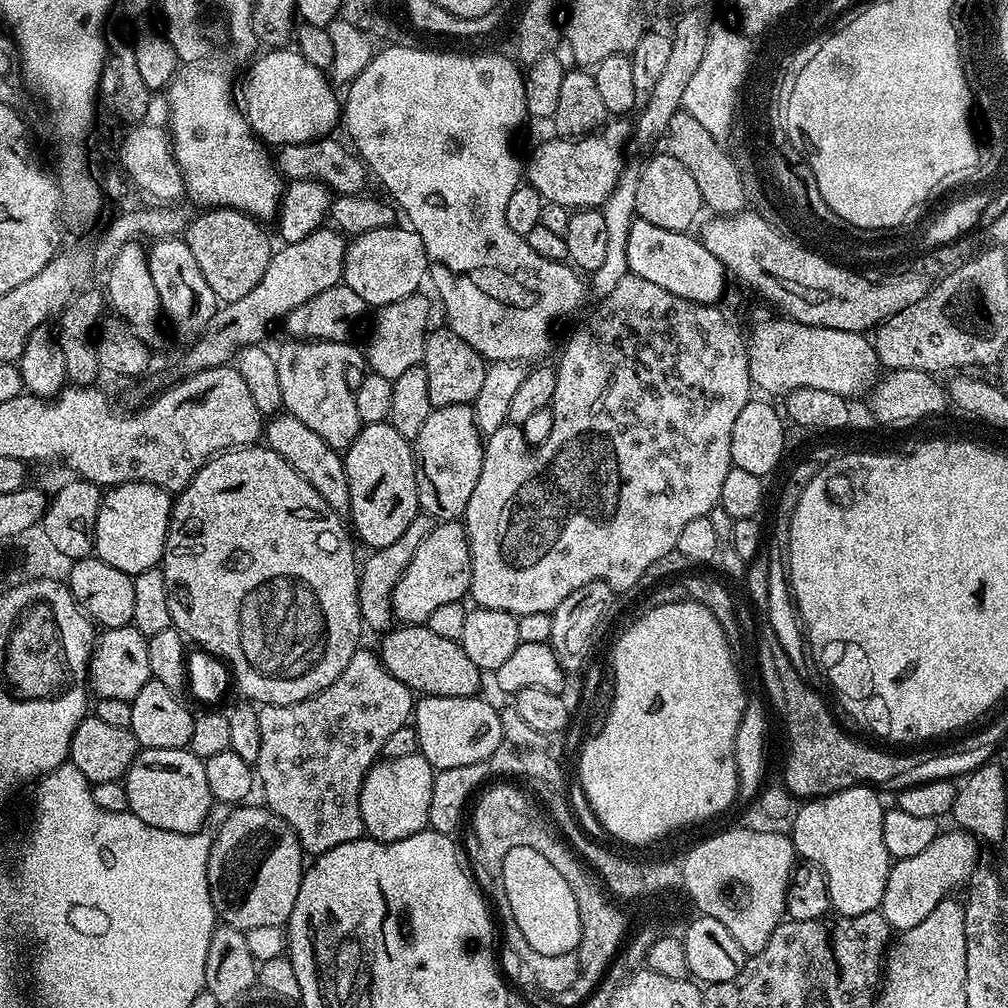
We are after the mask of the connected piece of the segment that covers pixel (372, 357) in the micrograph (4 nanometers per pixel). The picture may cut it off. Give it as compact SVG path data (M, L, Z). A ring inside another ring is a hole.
M424 294L407 296L398 302L390 302L375 313L372 333L368 336L368 368L382 374L382 378L394 381L411 368L419 368L424 363L426 338L430 331L428 319L432 316L432 304Z

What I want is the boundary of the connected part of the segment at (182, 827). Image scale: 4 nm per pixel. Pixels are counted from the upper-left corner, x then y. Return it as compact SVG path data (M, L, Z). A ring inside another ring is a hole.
M187 748L137 751L134 762L122 781L128 799L128 811L142 822L158 826L158 830L170 830L174 834L199 832L205 827L204 819L214 808L210 785L206 782L204 761Z

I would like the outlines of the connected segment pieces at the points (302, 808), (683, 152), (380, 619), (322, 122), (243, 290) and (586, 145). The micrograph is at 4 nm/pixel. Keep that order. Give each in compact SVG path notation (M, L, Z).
M357 650L354 658L350 658L350 662L346 662L346 670L342 670L342 674L338 674L334 683L326 686L320 692L316 692L310 698L293 704L265 704L259 709L258 726L262 730L262 750L259 751L254 765L254 776L258 781L259 791L260 788L264 791L263 803L271 812L278 814L278 818L282 818L292 827L300 847L313 857L321 856L326 850L334 850L334 846L354 842L365 835L362 810L360 809L360 787L364 776L370 771L373 764L381 759L386 746L386 738L390 738L390 734L394 734L394 730L398 730L398 726L409 723L414 712L414 694L410 689L402 682L398 682L398 678L394 678L394 674L390 674L390 670L386 670L386 666L375 651L364 651Z
M681 110L674 114L674 118L670 118L667 140L667 155L678 158L678 162L682 162L686 170L690 170L690 175L698 185L698 194L702 194L704 199L703 207L707 211L709 208L709 213L730 216L745 211L742 178L733 160L733 153L727 147L724 149L724 144L713 137L710 130L705 130L699 122L694 122L690 113Z
M418 514L410 526L406 526L395 542L390 542L390 546L382 546L367 553L368 557L363 557L358 568L360 581L358 582L358 606L360 607L360 618L365 629L373 628L376 634L391 632L397 623L396 615L392 613L392 595L394 586L406 574L406 566L410 566L410 558L418 551L418 545L430 534L430 530L436 528L438 521L436 517L427 514Z
M288 46L263 54L251 61L252 69L244 84L242 111L249 128L268 146L310 143L327 137L331 128L341 123L342 100L339 95L336 97L337 89L325 69L306 62L300 52Z
M212 206L201 212L204 212L201 216L191 217L182 238L186 246L190 246L190 254L194 254L217 301L221 305L238 302L238 298L250 294L250 290L262 282L262 274L266 274L266 266L270 266L274 243L264 233L265 225L261 221L237 208Z
M612 118L587 136L555 138L538 145L532 161L526 164L526 183L538 190L545 201L558 202L558 206L566 206L570 210L603 205L626 163L624 147L629 147L632 124L624 120L627 119Z

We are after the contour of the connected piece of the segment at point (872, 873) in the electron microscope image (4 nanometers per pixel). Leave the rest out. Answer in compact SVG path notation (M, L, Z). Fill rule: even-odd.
M853 786L840 792L831 792L829 796L812 798L801 803L804 805L795 809L790 820L790 835L792 845L796 847L797 857L803 858L809 864L816 864L823 870L831 911L842 916L857 916L877 911L892 869L893 861L886 850L886 841L882 838L886 804L880 801L876 792L879 791L872 786Z

